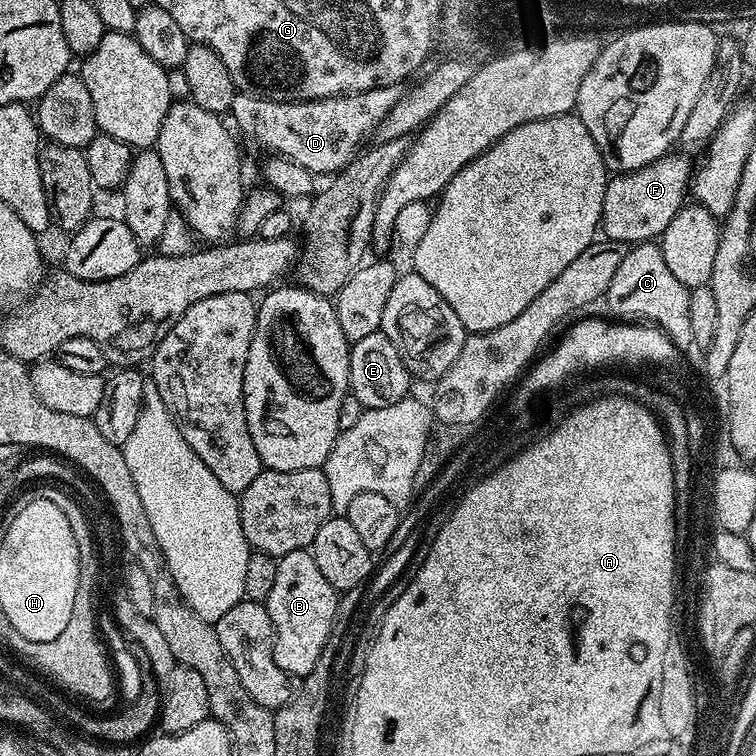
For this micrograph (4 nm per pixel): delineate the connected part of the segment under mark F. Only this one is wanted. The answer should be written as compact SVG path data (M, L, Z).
M684 154L676 155L663 156L638 170L622 172L609 179L600 219L600 228L607 239L635 246L655 241L666 226L670 226L670 218L686 203L694 175L694 164L688 161L691 159Z

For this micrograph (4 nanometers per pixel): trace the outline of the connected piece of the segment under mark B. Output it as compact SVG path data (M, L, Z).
M294 550L279 557L278 574L266 605L273 623L273 660L292 678L309 676L330 638L330 626L338 603L338 593L314 562L311 551Z

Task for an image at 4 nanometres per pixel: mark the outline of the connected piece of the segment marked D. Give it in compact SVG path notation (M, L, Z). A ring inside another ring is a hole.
M394 84L321 100L269 100L266 96L237 91L230 117L235 131L265 148L265 153L284 156L313 174L335 174L358 155L363 140L379 129L401 95L401 89Z

